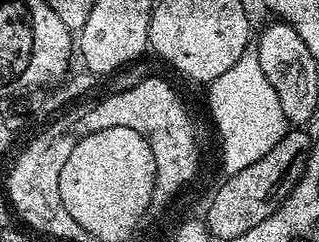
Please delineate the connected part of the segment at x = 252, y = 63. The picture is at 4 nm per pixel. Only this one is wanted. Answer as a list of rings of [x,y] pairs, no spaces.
[[[249,50],[226,70],[226,74],[221,74],[219,78],[214,78],[212,84],[207,85],[208,108],[212,111],[212,120],[216,123],[216,132],[220,135],[220,156],[224,159],[225,173],[231,174],[238,170],[246,170],[250,162],[258,162],[278,142],[284,137],[285,132],[289,131],[290,125],[286,117],[282,114],[282,106],[278,106],[278,94],[274,94],[274,86],[266,82],[266,74],[262,74],[262,62],[258,62],[258,54],[255,50]]]

